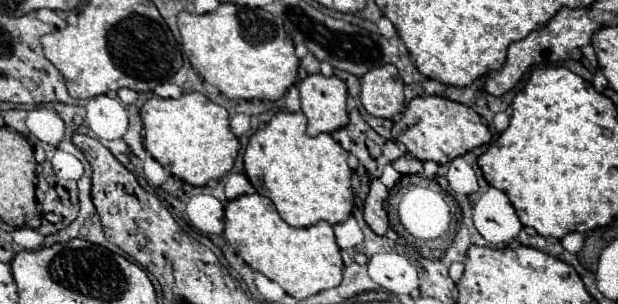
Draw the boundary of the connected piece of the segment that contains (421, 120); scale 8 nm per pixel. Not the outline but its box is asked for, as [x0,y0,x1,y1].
[392,95,492,165]

